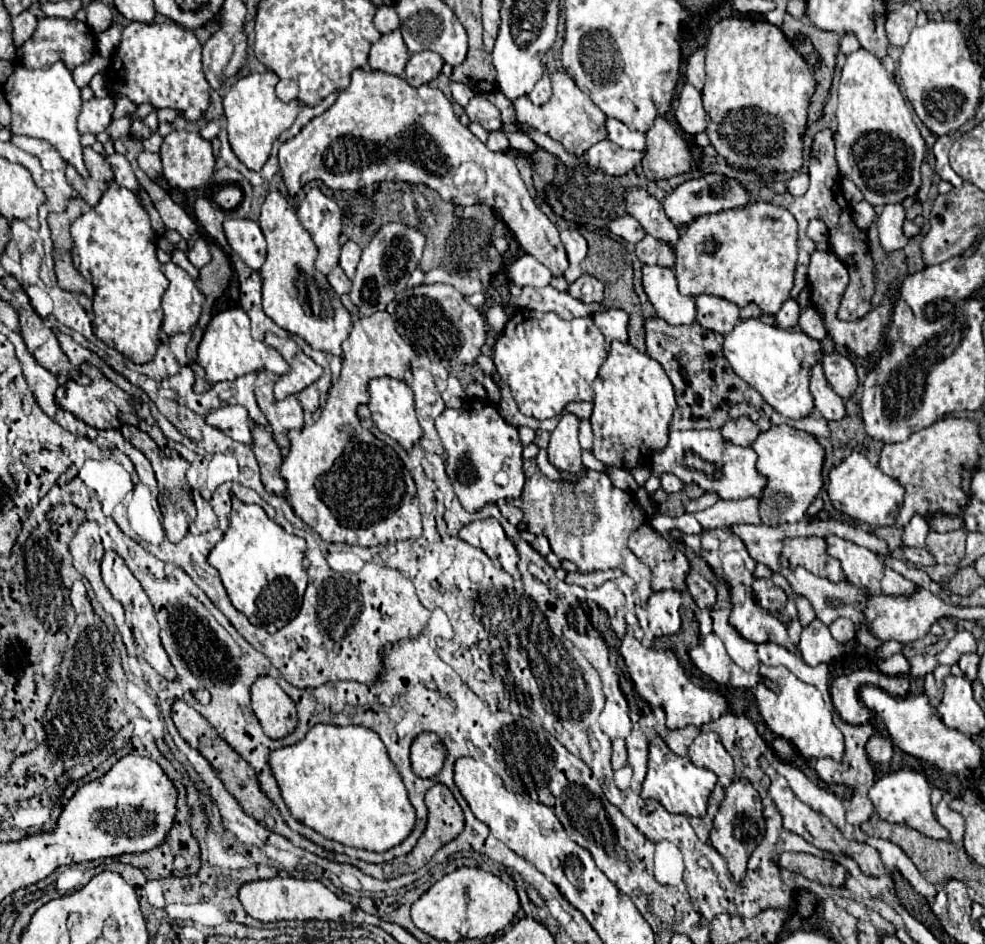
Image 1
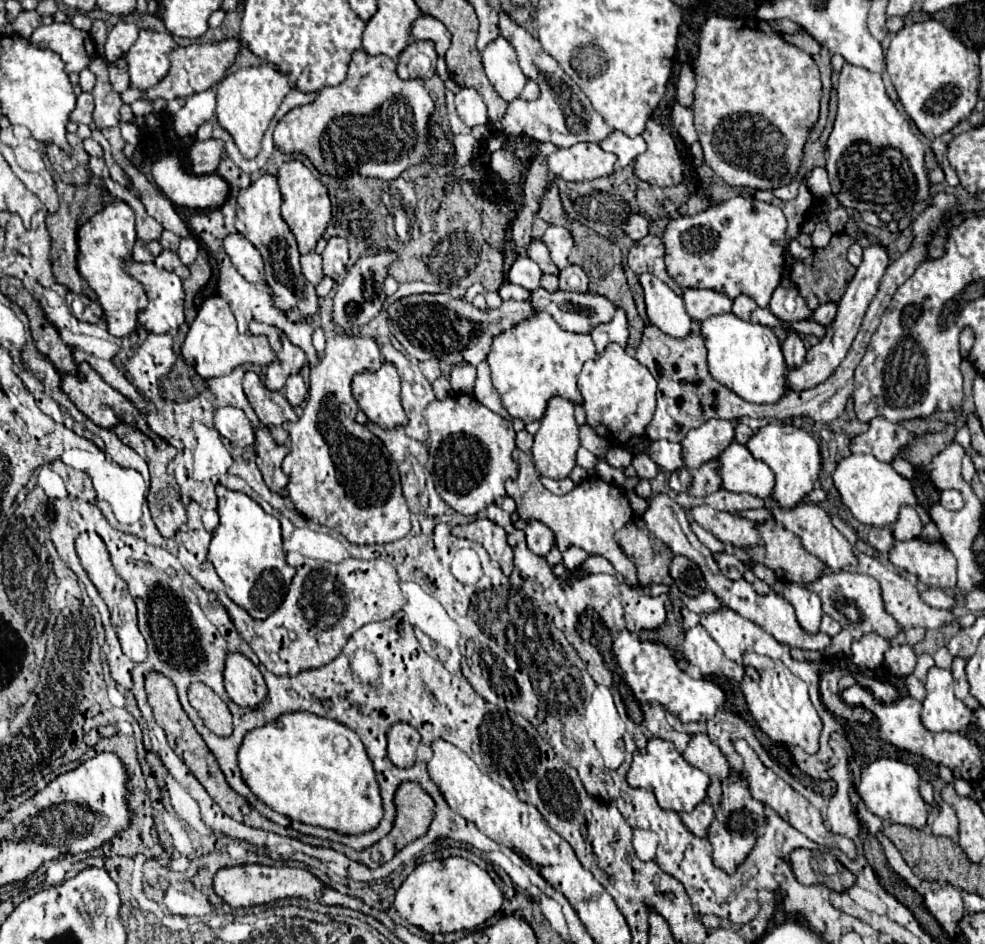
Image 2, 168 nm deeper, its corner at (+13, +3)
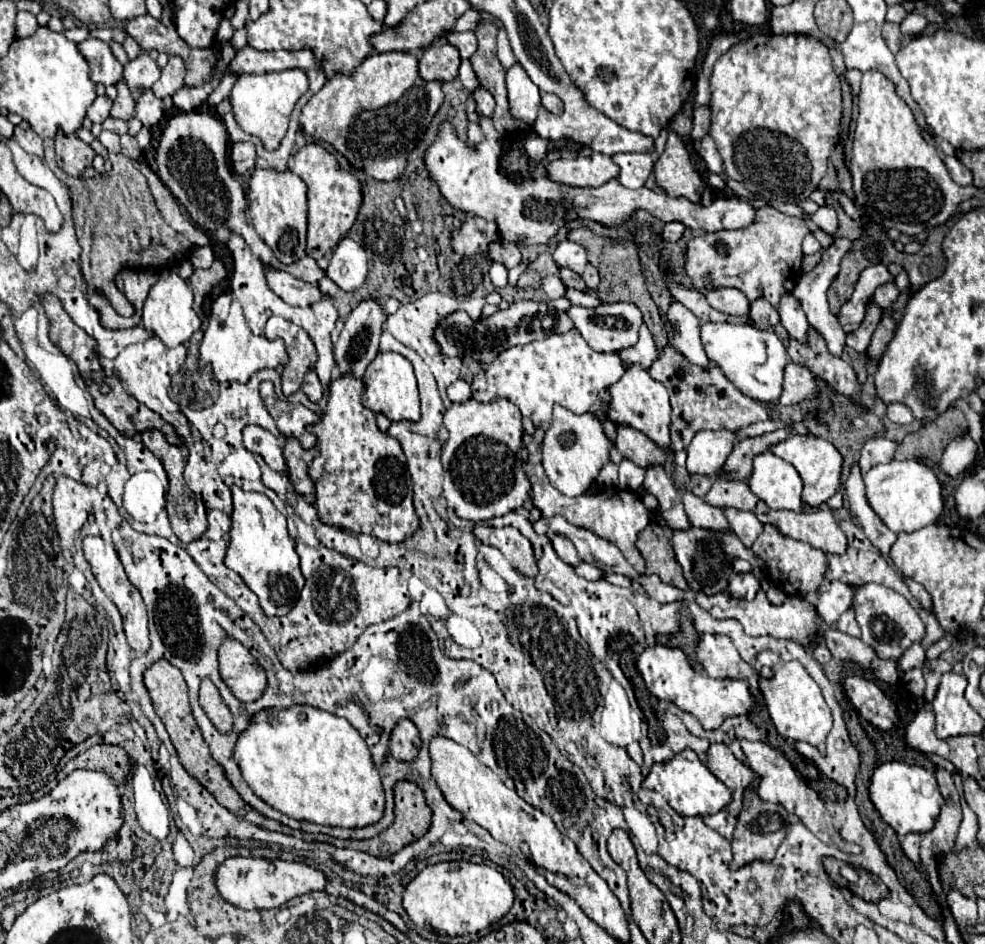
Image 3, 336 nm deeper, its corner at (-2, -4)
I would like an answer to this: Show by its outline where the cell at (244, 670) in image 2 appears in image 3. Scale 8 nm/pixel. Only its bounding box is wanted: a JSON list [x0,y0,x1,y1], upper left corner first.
[219,637,267,701]

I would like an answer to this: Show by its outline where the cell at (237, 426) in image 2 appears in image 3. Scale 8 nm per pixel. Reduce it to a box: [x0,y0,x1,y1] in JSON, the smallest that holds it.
[243,427,287,473]

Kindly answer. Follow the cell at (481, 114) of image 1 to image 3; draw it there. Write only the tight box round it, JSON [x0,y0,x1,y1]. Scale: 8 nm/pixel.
[473,87,495,117]

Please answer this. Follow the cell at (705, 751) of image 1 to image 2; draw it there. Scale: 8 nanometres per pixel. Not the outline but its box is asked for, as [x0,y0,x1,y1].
[684,734,730,806]

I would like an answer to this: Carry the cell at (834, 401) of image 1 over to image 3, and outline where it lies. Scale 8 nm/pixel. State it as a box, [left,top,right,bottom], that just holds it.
[777,293,809,341]

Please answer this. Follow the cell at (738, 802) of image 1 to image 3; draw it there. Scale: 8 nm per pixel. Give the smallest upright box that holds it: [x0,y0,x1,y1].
[731,785,787,869]

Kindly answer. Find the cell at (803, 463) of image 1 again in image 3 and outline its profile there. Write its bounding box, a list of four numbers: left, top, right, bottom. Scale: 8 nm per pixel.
[771,435,843,507]

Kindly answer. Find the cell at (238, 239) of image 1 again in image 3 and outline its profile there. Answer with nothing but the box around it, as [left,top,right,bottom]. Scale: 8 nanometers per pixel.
[267,269,327,307]

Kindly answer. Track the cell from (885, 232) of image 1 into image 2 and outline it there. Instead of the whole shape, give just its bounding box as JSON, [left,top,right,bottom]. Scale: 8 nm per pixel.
[788,242,890,390]

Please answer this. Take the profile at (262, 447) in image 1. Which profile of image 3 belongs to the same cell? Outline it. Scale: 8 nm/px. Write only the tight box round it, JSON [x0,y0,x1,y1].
[283,439,319,495]

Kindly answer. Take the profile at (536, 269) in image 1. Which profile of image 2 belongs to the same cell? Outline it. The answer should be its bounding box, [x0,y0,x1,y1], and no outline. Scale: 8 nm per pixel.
[508,256,540,290]

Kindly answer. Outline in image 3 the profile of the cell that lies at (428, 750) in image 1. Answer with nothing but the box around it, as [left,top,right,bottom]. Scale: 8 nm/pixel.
[389,719,421,761]

